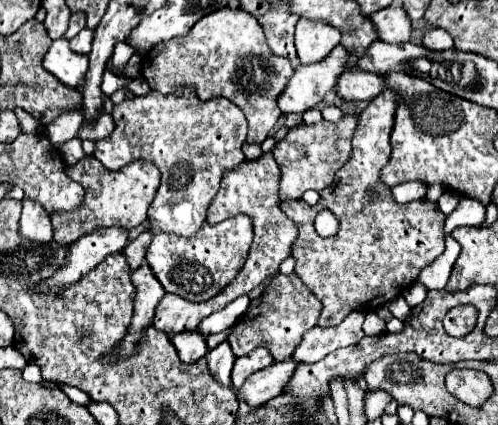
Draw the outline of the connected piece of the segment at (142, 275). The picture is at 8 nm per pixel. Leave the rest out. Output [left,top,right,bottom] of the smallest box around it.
[108,261,166,361]

